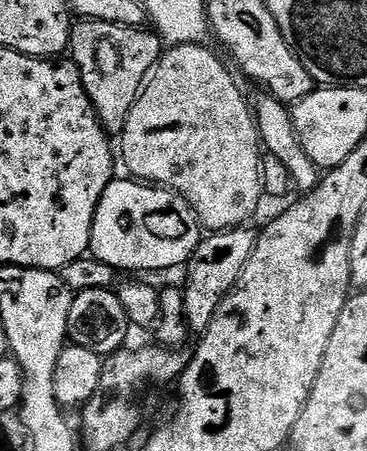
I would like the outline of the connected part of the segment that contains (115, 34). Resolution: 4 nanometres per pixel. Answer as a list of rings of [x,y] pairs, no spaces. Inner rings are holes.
[[[87,19],[77,20],[73,24],[70,59],[82,75],[86,95],[96,108],[100,126],[108,134],[123,134],[128,112],[140,98],[140,91],[148,79],[148,73],[156,65],[161,52],[160,38],[144,27],[111,25]]]

